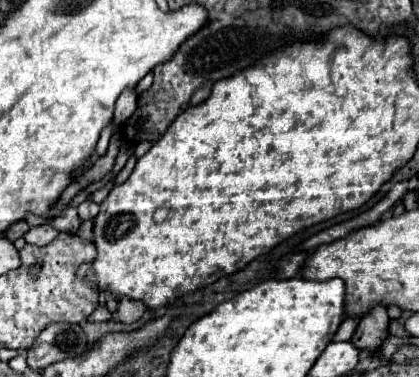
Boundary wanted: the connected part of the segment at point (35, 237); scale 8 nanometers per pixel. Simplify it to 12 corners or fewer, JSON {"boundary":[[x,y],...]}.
{"boundary":[[50,225],[32,227],[26,243],[48,245],[58,237],[58,229]]}

